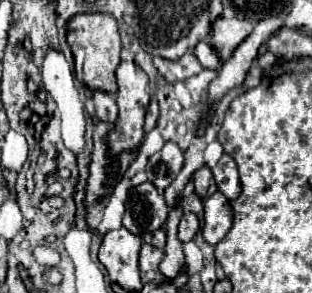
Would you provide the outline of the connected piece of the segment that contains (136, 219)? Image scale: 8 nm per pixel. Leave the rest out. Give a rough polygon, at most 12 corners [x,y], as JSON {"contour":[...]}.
{"contour":[[150,181],[128,191],[122,225],[134,235],[160,229],[168,205]]}

